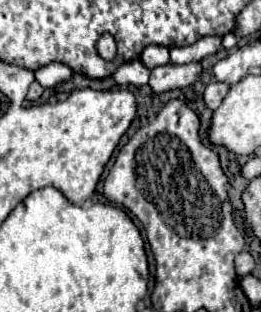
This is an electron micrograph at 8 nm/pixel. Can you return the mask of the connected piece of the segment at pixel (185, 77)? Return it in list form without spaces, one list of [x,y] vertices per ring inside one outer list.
[[[188,63],[188,65],[162,65],[160,69],[152,69],[150,87],[154,93],[164,93],[170,89],[184,89],[190,87],[202,75],[202,63]]]

